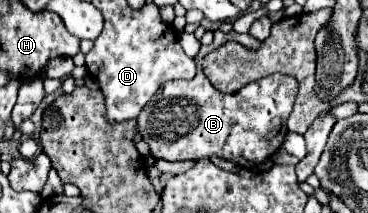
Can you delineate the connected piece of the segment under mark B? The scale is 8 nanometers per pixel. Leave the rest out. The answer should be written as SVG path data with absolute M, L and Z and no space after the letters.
M216 30L214 42L210 46L202 46L196 56L198 64L196 78L188 82L172 80L166 82L162 88L158 88L154 100L150 100L142 108L136 120L136 132L150 146L150 154L154 158L196 160L218 154L238 164L240 168L256 168L282 146L284 136L288 132L286 120L294 106L298 82L286 74L272 74L246 84L236 94L218 92L202 72L202 58L204 54L214 50L214 44L224 44L224 42L238 42L251 50L257 50L261 45L261 42L250 34L238 34L238 32L224 34Z

